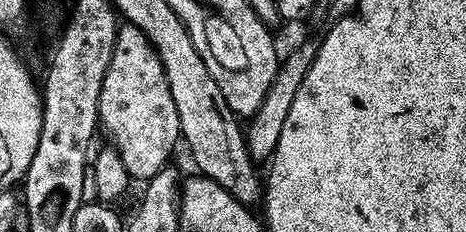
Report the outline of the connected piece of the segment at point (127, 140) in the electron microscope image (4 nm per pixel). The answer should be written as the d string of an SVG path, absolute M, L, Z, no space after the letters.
M123 23L118 29L118 37L112 50L112 58L108 62L108 70L104 74L104 82L100 86L100 102L98 103L98 123L101 131L106 131L109 143L120 154L120 162L124 162L124 170L135 181L145 182L160 174L160 170L171 163L170 155L174 147L179 147L182 131L180 118L176 114L176 102L172 102L172 90L168 90L168 78L164 74L164 66L156 54L156 50L148 42L148 38L136 26Z

